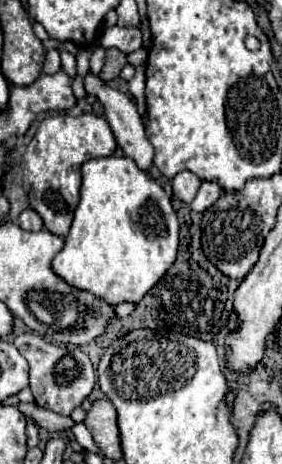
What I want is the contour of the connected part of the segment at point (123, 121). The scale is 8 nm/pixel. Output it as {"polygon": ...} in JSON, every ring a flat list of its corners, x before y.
{"polygon":[[86,73,84,77,84,87,86,87,86,93,92,93,96,95,102,105,104,105,104,113,106,113,106,121,116,137,116,143,122,147,124,155,134,159,138,163,138,167,142,167,144,171,150,171,150,165,152,165,152,159,154,159,154,149,150,145,150,141,146,139,146,133,144,133,144,125,142,125,142,119,140,119,140,113,138,113,138,107,134,103,132,97,128,97,126,93,122,91,116,91,112,87,108,87,98,75,94,73]]}

